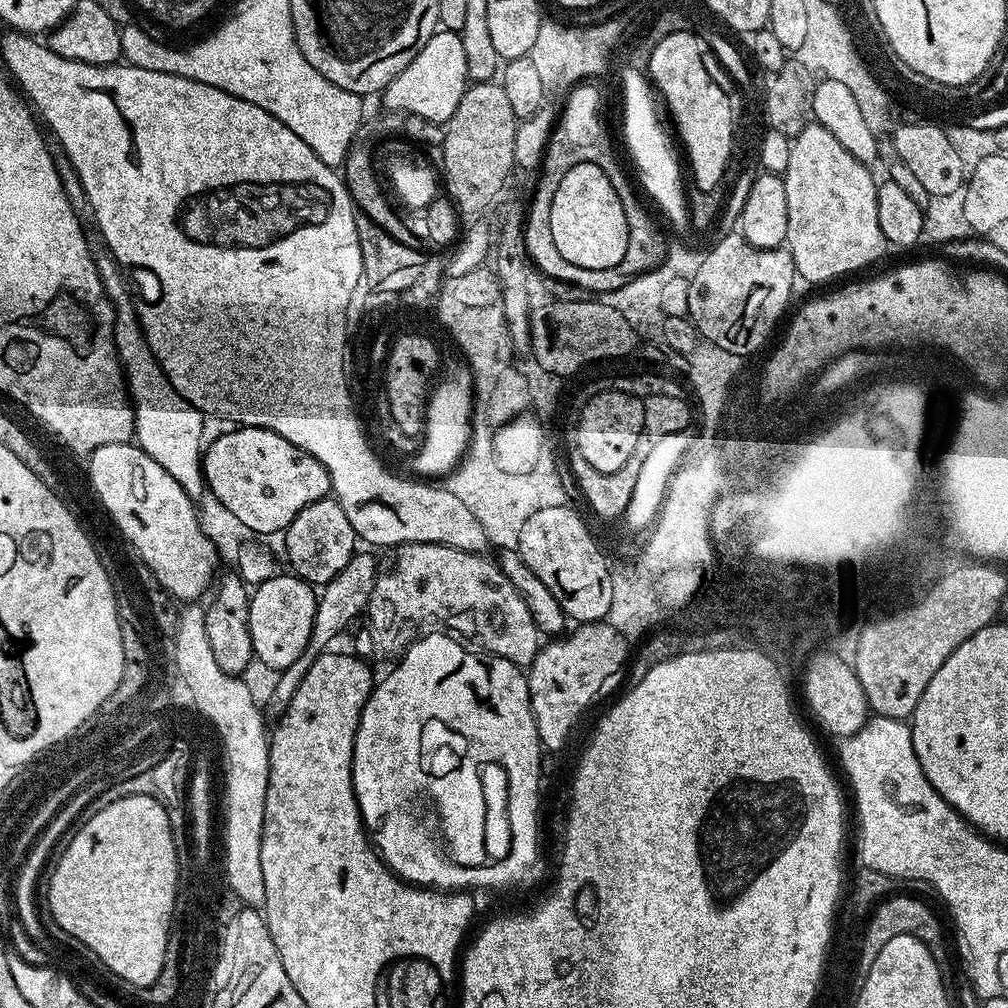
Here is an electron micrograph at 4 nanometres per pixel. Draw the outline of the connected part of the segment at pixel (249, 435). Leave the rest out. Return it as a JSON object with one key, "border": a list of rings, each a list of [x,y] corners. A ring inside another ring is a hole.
{"border":[[[236,426],[222,433],[207,445],[202,456],[202,467],[207,491],[218,502],[222,502],[222,506],[233,512],[243,525],[248,526],[252,534],[259,534],[261,537],[268,536],[271,532],[283,533],[303,508],[325,499],[332,492],[330,474],[322,466],[322,462],[318,462],[318,458],[294,446],[294,442],[286,442],[282,434],[265,428]]]}

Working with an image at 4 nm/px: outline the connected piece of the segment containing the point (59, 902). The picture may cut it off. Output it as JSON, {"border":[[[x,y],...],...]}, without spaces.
{"border":[[[137,795],[124,797],[108,804],[106,810],[98,810],[94,818],[74,834],[70,850],[66,850],[62,862],[50,882],[50,910],[52,917],[66,930],[74,934],[91,952],[98,954],[106,966],[118,978],[138,986],[150,986],[159,976],[167,956],[169,932],[175,910],[178,853],[168,821],[168,810],[154,797]]]}

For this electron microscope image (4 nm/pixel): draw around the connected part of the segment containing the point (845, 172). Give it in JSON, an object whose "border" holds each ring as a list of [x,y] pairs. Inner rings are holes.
{"border":[[[810,122],[792,140],[790,166],[782,174],[788,219],[786,249],[793,256],[801,281],[809,280],[812,284],[839,281],[883,254],[886,241],[882,226],[878,226],[878,180],[872,177],[872,171],[821,124]]]}

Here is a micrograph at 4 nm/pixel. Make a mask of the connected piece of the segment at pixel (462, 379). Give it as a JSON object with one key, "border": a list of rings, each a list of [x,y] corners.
{"border":[[[461,364],[452,371],[443,381],[435,385],[428,399],[425,409],[424,431],[418,451],[411,457],[415,475],[424,478],[441,477],[453,471],[463,459],[474,426],[472,424],[472,404],[474,405],[475,388],[470,367]]]}

